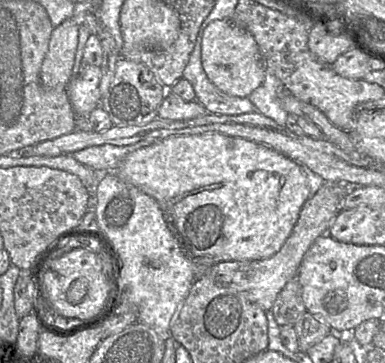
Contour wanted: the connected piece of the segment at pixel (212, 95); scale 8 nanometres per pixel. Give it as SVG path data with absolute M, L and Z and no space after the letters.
M199 28L194 48L183 71L182 78L189 81L195 91L195 101L204 106L210 114L240 115L257 112L249 98L228 95L218 89L207 77L201 62L202 38L205 29Z

